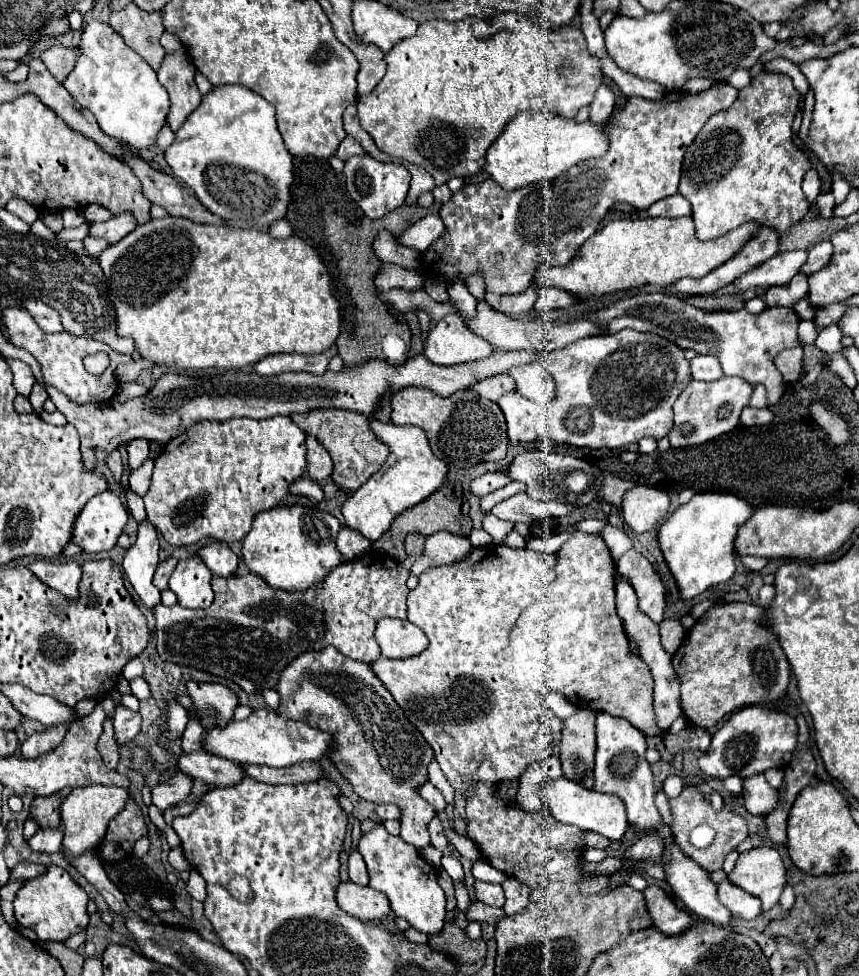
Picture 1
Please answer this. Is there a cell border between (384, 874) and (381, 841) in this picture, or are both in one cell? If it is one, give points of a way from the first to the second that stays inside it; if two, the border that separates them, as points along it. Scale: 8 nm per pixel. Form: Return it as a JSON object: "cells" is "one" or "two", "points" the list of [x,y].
{"cells":"one","points":[[385,858]]}

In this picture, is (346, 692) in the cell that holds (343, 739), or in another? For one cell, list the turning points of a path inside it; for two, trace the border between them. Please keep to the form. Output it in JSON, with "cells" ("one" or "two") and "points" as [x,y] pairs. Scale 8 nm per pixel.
{"cells":"one","points":[[348,731]]}

